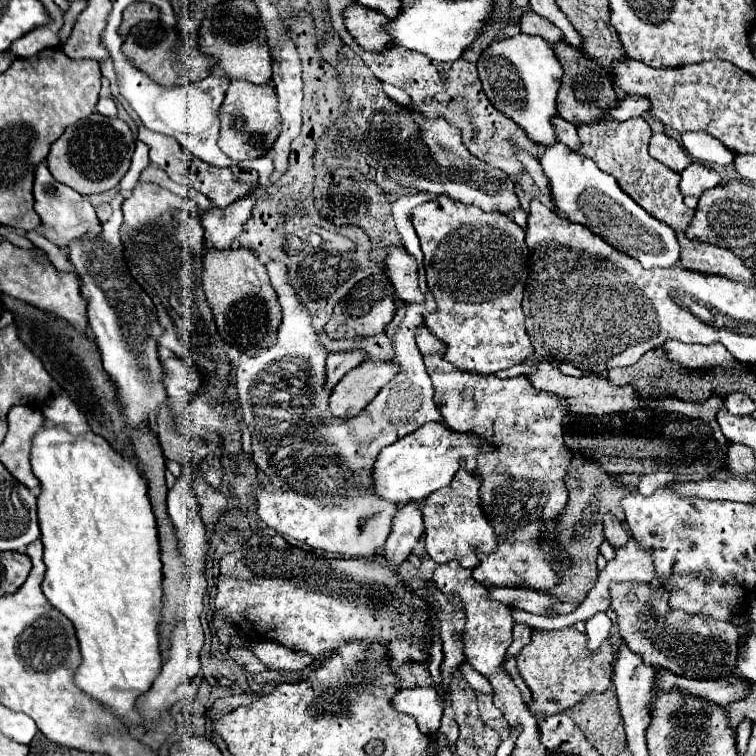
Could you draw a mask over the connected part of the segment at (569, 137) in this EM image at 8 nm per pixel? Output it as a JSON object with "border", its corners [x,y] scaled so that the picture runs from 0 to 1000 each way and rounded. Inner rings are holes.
{"border":[[[733,152],[730,155],[730,165],[733,165],[733,173],[735,173],[735,184],[746,192],[751,192],[754,197],[767,197],[767,181],[762,176],[762,168],[751,160],[746,160],[741,152]]]}

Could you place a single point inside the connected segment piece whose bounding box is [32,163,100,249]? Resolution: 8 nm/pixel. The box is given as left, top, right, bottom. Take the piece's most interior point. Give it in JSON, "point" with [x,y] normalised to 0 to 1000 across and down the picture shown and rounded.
{"point":[86,284]}

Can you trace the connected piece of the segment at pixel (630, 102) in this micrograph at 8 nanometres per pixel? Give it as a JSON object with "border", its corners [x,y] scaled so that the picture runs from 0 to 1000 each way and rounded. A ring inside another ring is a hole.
{"border":[[[831,126],[825,131],[817,134],[815,142],[807,142],[802,155],[815,157],[815,160],[828,160],[836,155],[847,155],[854,152],[860,147],[860,136],[852,128],[841,128],[841,126]]]}

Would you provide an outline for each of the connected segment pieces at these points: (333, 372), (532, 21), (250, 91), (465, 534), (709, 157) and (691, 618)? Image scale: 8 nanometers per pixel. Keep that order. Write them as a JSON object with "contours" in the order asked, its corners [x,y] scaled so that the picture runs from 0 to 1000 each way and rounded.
{"contours":[[[[458,464],[458,467],[437,467],[431,475],[431,515],[442,515],[444,507],[468,485],[474,485],[481,478],[479,464]]],[[[696,15],[688,25],[688,41],[698,44],[698,46],[712,46],[717,52],[722,52],[728,60],[733,60],[735,54],[743,54],[743,44],[741,38],[735,38],[735,33],[730,33],[725,25],[709,20],[706,15]]],[[[307,104],[299,120],[299,131],[291,142],[291,197],[312,213],[352,205],[370,179],[370,149],[365,144],[365,136],[365,123],[357,112],[336,112],[331,107]]],[[[611,610],[598,639],[558,663],[556,676],[561,681],[561,697],[563,697],[561,702],[563,731],[577,745],[606,742],[611,750],[624,753],[635,745],[632,739],[635,734],[646,734],[656,729],[659,708],[653,705],[653,697],[640,681],[638,660],[635,660],[635,642],[638,636]]],[[[905,176],[902,192],[913,202],[915,210],[931,213],[931,216],[947,216],[947,218],[966,218],[974,202],[963,197],[955,187],[947,187],[944,181],[937,181],[934,176]]],[[[812,771],[807,790],[823,845],[854,880],[876,882],[913,898],[947,898],[968,890],[976,861],[974,827],[892,808],[884,800],[884,782],[878,776],[862,776],[860,771]]]]}

